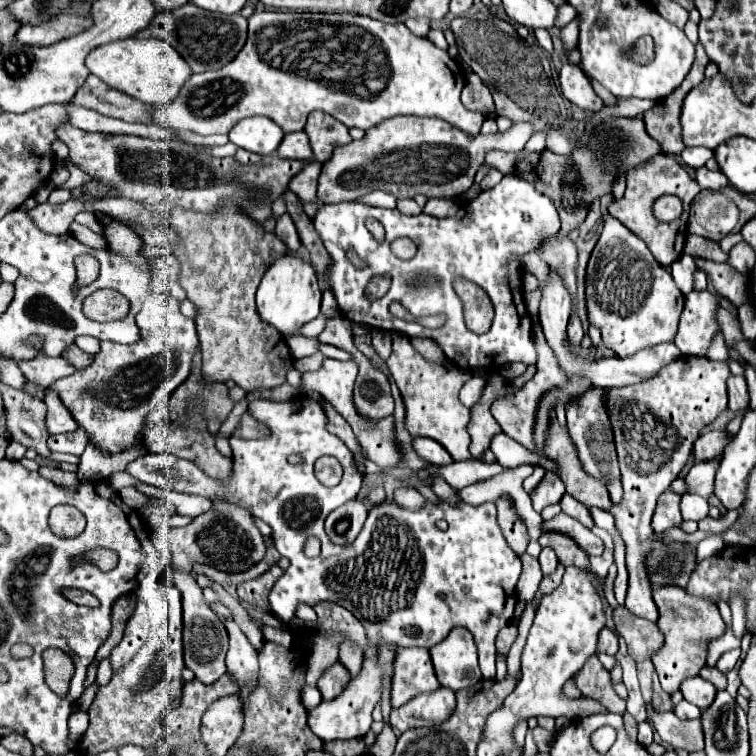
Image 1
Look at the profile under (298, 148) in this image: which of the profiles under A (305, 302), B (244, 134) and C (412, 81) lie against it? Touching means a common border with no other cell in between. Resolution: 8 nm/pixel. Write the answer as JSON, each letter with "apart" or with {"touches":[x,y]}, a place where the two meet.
{"A":"apart","B":{"touches":[280,143]},"C":{"touches":[294,131]}}

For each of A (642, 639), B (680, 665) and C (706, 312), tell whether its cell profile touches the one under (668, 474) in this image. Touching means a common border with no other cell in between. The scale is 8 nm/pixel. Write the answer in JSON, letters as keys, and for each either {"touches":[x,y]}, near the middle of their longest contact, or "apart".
{"A":{"touches":[636,615]},"B":{"touches":[656,605]},"C":{"touches":[694,355]}}

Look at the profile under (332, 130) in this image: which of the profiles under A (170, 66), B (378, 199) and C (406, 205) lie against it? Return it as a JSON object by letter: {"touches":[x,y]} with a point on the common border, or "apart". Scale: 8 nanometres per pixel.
{"A":"apart","B":"apart","C":"apart"}

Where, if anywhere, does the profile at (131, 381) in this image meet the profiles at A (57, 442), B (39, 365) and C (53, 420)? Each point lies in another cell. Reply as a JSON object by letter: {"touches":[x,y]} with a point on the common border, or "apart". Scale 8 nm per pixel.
{"A":{"touches":[85,430]},"B":{"touches":[61,378]},"C":{"touches":[64,405]}}

